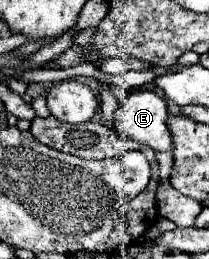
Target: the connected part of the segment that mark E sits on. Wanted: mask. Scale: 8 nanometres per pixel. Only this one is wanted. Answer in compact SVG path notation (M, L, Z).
M131 92L115 114L115 128L123 138L151 146L155 152L171 152L173 138L167 126L167 102L155 92Z

